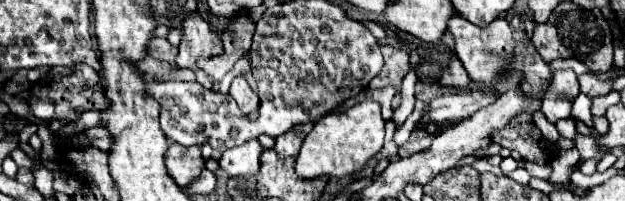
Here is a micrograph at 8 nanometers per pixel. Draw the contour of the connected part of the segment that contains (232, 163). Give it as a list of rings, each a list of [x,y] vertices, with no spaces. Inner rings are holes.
[[[257,140],[245,142],[243,146],[235,146],[231,150],[227,150],[221,160],[219,166],[229,174],[229,176],[249,176],[255,174],[259,170],[259,154],[261,154],[261,144]]]

